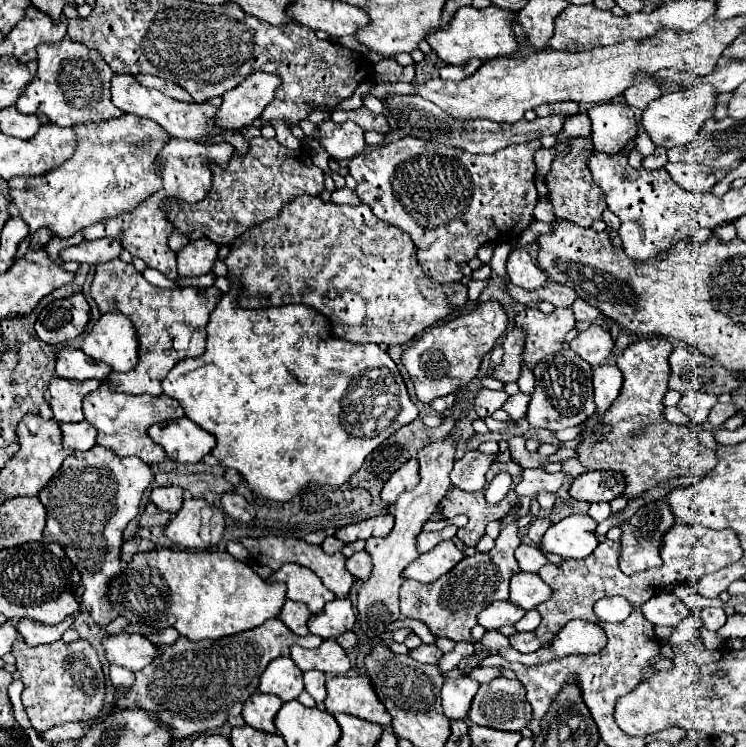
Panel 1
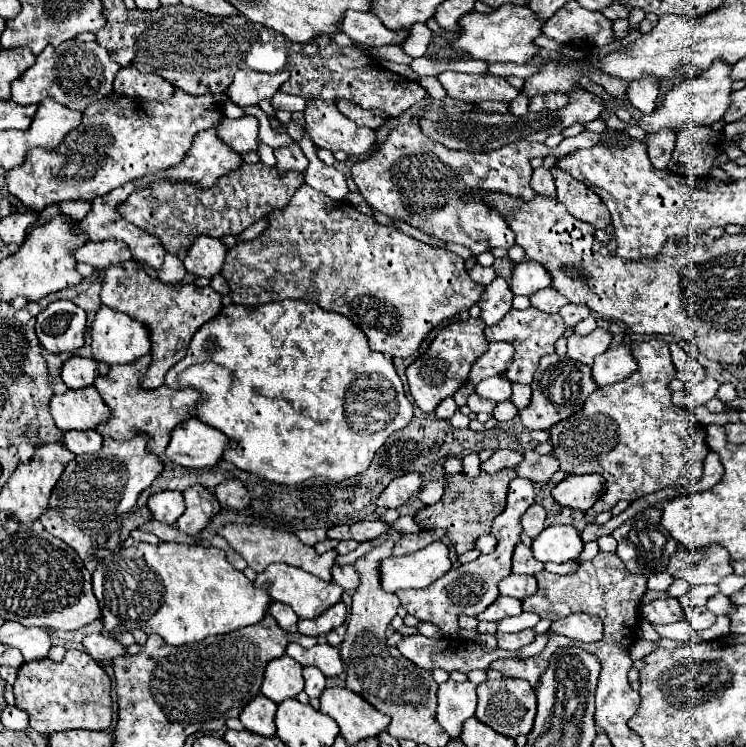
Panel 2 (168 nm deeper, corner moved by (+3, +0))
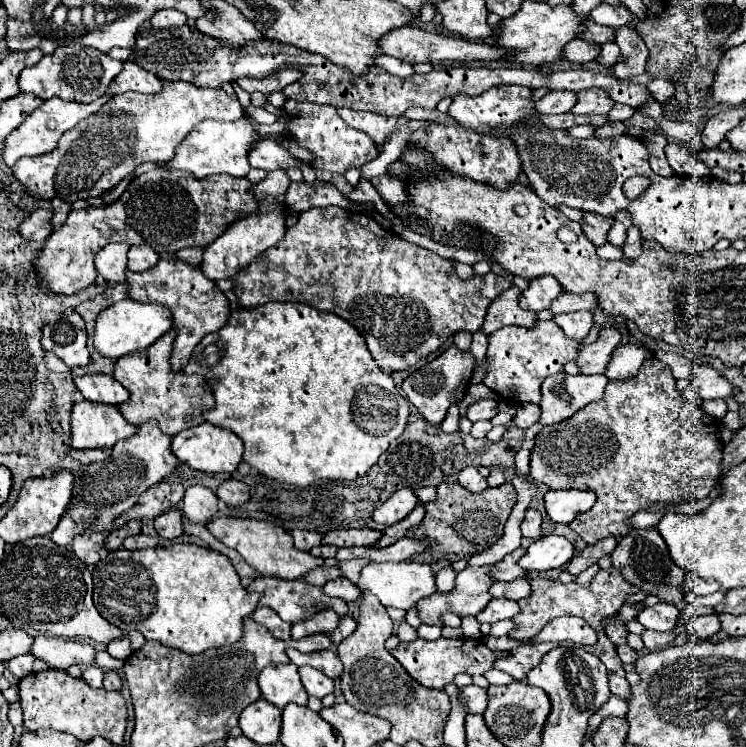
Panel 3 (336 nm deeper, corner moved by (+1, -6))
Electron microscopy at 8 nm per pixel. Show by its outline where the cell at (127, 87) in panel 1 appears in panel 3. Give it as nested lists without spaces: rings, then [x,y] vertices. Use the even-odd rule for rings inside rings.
[[[259,139],[255,145],[255,151],[249,153],[249,163],[255,169],[263,169],[263,171],[275,171],[275,169],[297,169],[301,165],[301,161],[297,157],[293,157],[285,147],[277,145],[271,139]]]

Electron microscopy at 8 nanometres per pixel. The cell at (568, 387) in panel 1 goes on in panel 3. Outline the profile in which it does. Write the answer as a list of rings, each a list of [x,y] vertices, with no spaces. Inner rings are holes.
[[[557,373],[541,385],[541,423],[553,425],[573,417],[587,403],[603,399],[609,379],[605,375],[567,375]]]

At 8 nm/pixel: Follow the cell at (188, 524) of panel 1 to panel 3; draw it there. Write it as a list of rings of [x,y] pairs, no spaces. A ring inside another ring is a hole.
[[[193,485],[183,497],[181,511],[195,523],[207,523],[217,515],[217,495],[205,485]]]

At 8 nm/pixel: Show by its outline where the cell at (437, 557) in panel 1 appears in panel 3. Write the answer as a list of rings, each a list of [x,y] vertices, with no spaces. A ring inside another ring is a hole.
[[[401,561],[401,563],[369,563],[361,569],[359,581],[355,583],[361,593],[373,593],[381,605],[385,607],[399,607],[399,609],[411,609],[415,603],[423,597],[429,597],[435,593],[435,575],[429,565],[413,563],[413,561]]]

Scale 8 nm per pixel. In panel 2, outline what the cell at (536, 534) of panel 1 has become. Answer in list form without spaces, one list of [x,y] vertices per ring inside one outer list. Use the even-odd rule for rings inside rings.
[[[533,503],[523,517],[523,531],[535,539],[545,529],[545,509],[539,503]]]

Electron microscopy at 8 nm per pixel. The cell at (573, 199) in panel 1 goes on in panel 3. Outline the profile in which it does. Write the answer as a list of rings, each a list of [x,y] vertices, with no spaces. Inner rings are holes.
[[[585,213],[583,217],[583,233],[587,235],[587,239],[599,247],[599,245],[605,245],[607,243],[607,233],[613,225],[613,217],[603,217],[603,215],[595,215],[595,213]]]

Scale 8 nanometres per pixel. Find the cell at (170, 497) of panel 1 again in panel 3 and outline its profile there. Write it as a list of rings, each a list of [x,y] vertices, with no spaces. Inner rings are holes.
[[[169,509],[169,511],[161,513],[159,517],[155,517],[155,531],[163,539],[177,539],[183,533],[181,511],[179,509]]]

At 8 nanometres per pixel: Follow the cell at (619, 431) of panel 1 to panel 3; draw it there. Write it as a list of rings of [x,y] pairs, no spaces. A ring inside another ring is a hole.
[[[655,357],[647,359],[643,365],[641,365],[641,371],[637,373],[637,377],[631,377],[631,379],[623,379],[623,381],[611,381],[609,385],[609,391],[605,391],[603,399],[597,401],[597,403],[589,403],[587,407],[583,407],[583,411],[577,411],[571,419],[563,421],[563,423],[557,423],[557,425],[551,425],[551,427],[543,427],[539,431],[539,435],[535,437],[535,447],[531,451],[531,471],[529,471],[529,477],[533,477],[535,483],[541,483],[541,485],[547,485],[549,489],[583,489],[583,491],[593,491],[597,495],[597,503],[583,515],[579,515],[579,519],[573,519],[569,523],[569,527],[587,543],[587,545],[593,545],[605,537],[623,537],[627,535],[633,525],[631,525],[631,515],[635,515],[637,511],[647,511],[653,503],[687,503],[687,501],[697,501],[697,499],[705,499],[709,495],[709,491],[717,485],[717,479],[719,479],[719,463],[723,459],[723,443],[717,435],[719,431],[719,421],[711,415],[707,415],[701,407],[695,407],[691,405],[675,387],[675,377],[671,375],[671,369],[667,369],[665,363],[657,361]]]

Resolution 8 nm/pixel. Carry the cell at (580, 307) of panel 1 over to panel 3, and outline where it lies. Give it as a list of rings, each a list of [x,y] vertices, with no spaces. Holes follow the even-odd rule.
[[[575,311],[575,313],[563,313],[563,315],[555,315],[553,319],[567,337],[571,339],[583,339],[587,337],[589,329],[593,327],[593,315],[589,311]]]

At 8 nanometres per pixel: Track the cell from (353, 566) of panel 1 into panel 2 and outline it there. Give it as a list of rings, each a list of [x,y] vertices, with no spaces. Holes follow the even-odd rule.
[[[335,565],[331,569],[333,581],[343,587],[345,591],[353,591],[359,585],[359,577],[357,577],[357,569],[353,569],[353,565]]]

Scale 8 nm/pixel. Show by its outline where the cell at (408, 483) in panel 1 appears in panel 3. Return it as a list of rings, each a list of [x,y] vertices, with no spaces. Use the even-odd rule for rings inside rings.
[[[399,489],[395,491],[381,507],[375,509],[373,519],[377,523],[385,523],[385,525],[393,525],[399,523],[403,517],[407,517],[417,505],[417,497],[413,495],[411,489]]]

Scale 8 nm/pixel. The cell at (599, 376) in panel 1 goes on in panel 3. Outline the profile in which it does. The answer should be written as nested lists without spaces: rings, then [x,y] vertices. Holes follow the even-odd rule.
[[[619,345],[613,351],[611,363],[609,363],[605,375],[609,379],[635,377],[639,373],[639,367],[643,365],[643,361],[647,357],[651,357],[651,353],[645,347],[639,347],[639,345]]]

